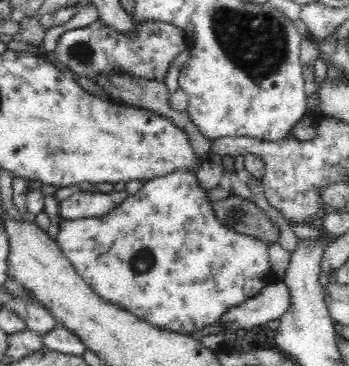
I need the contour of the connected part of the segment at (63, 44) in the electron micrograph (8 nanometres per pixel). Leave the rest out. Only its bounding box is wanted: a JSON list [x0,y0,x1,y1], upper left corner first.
[54,19,187,81]

